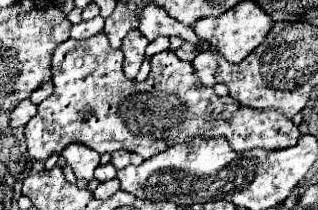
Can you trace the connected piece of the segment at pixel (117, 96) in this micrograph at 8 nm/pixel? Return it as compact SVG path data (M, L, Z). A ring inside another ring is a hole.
M106 32L86 38L86 40L74 40L68 38L62 42L54 54L52 54L52 82L54 92L38 104L38 114L26 124L24 136L28 144L28 156L34 160L48 160L52 154L62 154L62 150L68 144L84 144L100 154L104 152L116 152L116 150L130 150L140 154L142 158L150 158L178 142L186 142L194 136L224 136L234 150L252 150L252 148L264 148L264 150L278 150L294 146L300 138L298 128L284 118L282 112L266 108L266 110L254 110L240 106L232 98L220 98L212 92L212 88L206 88L200 84L198 76L194 74L194 68L190 62L178 60L178 56L172 50L158 52L150 58L152 70L144 82L128 80L122 72L122 50L114 50L106 38Z

